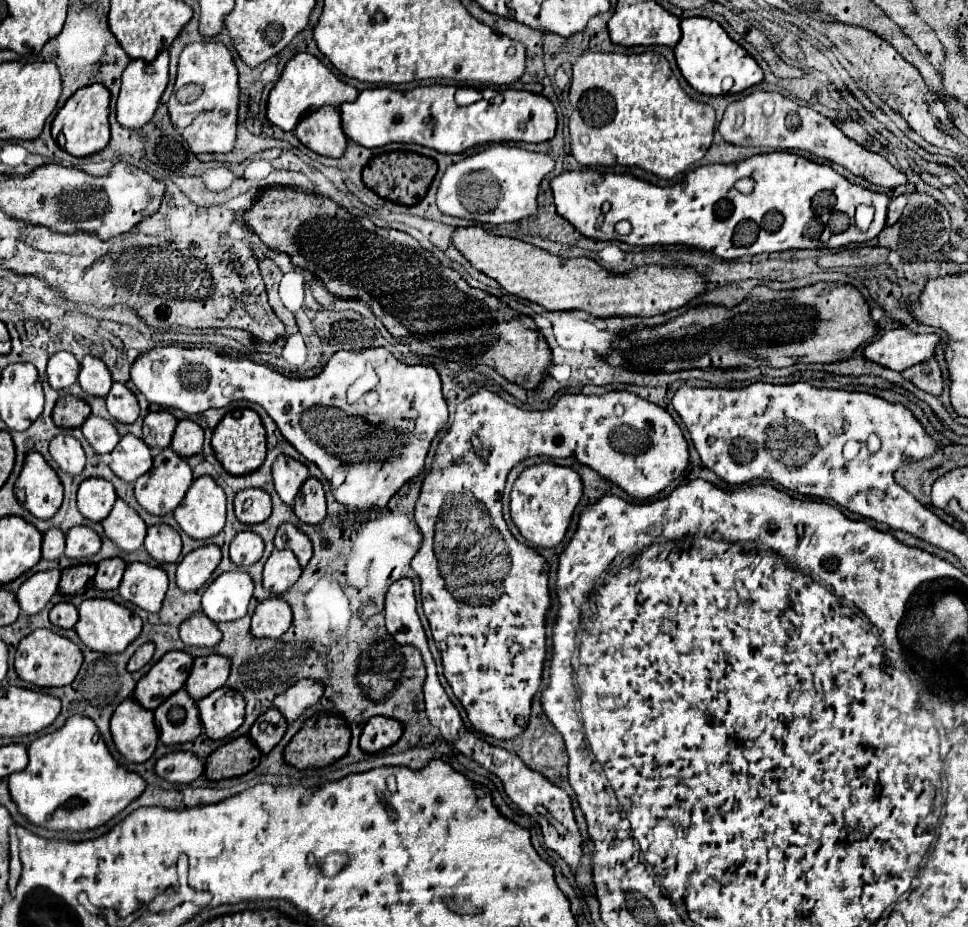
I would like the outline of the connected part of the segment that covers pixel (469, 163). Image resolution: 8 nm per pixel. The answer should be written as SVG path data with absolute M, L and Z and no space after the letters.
M489 144L487 148L451 164L437 190L437 206L443 214L467 218L483 224L517 222L537 212L537 192L541 180L555 168L547 154L529 152L509 144Z

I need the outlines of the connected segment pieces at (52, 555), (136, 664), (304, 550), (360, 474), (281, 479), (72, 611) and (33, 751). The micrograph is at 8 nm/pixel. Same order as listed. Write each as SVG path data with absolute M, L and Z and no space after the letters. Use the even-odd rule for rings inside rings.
M49 528L43 534L43 558L45 560L57 560L63 556L65 550L65 534L61 528Z
M147 642L147 644L143 644L133 656L131 656L131 660L129 660L129 666L127 666L127 670L131 670L131 672L135 672L135 670L139 670L139 668L143 668L151 658L153 658L153 652L155 652L155 644L151 644L151 642Z
M285 522L279 526L277 534L275 534L275 548L289 548L293 550L293 554L299 558L301 566L307 566L307 562L311 560L311 540L305 532L301 532L297 526Z
M155 346L133 362L131 380L149 402L179 408L187 414L201 414L209 408L223 408L235 400L261 404L281 430L283 438L293 444L293 448L309 462L315 462L327 480L331 480L333 470L339 468L339 464L349 468L345 482L333 492L341 504L363 510L385 508L389 498L407 480L423 470L431 440L447 424L447 404L441 394L441 380L437 370L433 366L407 366L399 362L387 348L367 348L363 352L339 350L329 358L317 376L287 378L265 364L257 364L249 358L231 358L225 352L209 348ZM369 372L375 374L377 382L367 388L363 380L369 376Z
M279 456L273 462L273 482L275 490L281 496L285 504L293 504L293 498L297 496L303 480L309 476L309 470L303 462L293 460L289 456Z
M59 602L59 604L53 606L49 618L51 618L51 622L55 622L61 628L73 628L75 622L77 622L77 618L79 618L79 612L77 612L75 604L71 604L71 602Z
M69 716L67 722L51 732L43 734L29 744L29 764L23 772L15 772L9 776L9 792L19 806L19 812L33 824L49 828L49 830L85 830L95 828L111 820L117 812L129 806L139 794L143 794L147 782L137 774L121 766L109 752L103 740L95 740L97 726L93 720L85 716Z

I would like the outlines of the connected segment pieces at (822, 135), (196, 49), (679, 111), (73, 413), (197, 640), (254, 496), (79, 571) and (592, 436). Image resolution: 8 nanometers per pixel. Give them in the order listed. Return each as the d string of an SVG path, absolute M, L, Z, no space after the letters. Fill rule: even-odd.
M753 90L741 100L729 104L719 124L719 132L723 140L735 146L771 146L781 150L807 150L819 158L845 166L855 176L861 176L877 186L895 188L899 184L907 184L905 174L893 168L881 154L865 150L863 146L847 138L829 118L821 116L819 112L807 106L799 106L795 100L779 92ZM739 114L743 114L743 120L739 120Z
M221 42L187 44L179 56L177 80L167 102L169 118L193 154L231 152L237 138L239 86L231 52Z
M651 50L643 54L583 52L573 64L569 102L571 152L583 166L637 166L653 172L663 180L671 180L701 160L713 140L715 110L709 104L701 104L689 98L671 72L665 56Z
M71 394L59 400L53 408L53 420L57 426L63 426L63 428L79 428L89 414L91 414L89 404Z
M197 612L195 616L189 616L181 624L181 638L189 646L215 646L221 640L221 632L215 622L209 620L205 612Z
M245 488L235 494L235 514L245 524L259 524L271 516L271 498L261 488Z
M77 564L65 568L59 582L59 592L65 596L83 594L87 590L87 580L89 580L89 588L93 588L91 580L95 576L95 570L97 570L95 564Z
M479 388L473 396L457 404L453 422L443 434L431 470L421 484L415 522L423 534L423 542L415 560L411 560L411 568L421 578L423 610L431 624L433 638L439 646L445 646L443 674L447 682L467 710L473 728L497 740L515 738L525 730L531 698L541 684L547 650L545 616L551 606L547 588L549 564L537 550L515 540L501 514L501 494L509 470L519 460L533 456L573 456L639 500L665 490L669 482L685 472L689 462L689 450L675 420L657 404L645 408L643 398L627 390L614 390L601 396L563 394L555 406L529 412L509 404L487 388ZM621 430L625 432L623 436L619 436ZM473 438L477 438L481 446L477 446Z

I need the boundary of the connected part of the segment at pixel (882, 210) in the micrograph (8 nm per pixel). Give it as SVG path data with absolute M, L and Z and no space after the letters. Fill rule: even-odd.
M791 152L759 154L735 164L705 164L691 170L681 182L663 188L631 174L573 170L555 176L551 180L551 190L557 214L569 220L587 238L623 240L635 246L687 244L713 252L725 260L761 252L841 248L851 242L865 242L883 230L889 206L887 194L851 184L831 166L815 164ZM741 178L751 178L755 182L753 192L743 194L735 188L735 182ZM859 204L871 204L875 210L869 230L861 232L853 220L849 226L847 214L835 214L831 220L833 230L845 232L835 234L829 230L831 208L833 212L855 212ZM621 220L631 224L631 232L625 236L619 236L615 230L615 224Z

